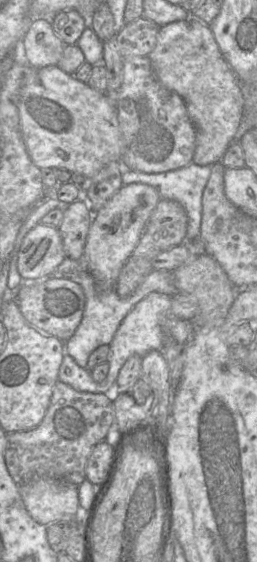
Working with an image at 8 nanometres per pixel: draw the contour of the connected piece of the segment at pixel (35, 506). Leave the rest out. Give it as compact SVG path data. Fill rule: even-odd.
M34 478L19 485L19 494L29 515L45 526L74 517L80 508L78 486L64 480Z

